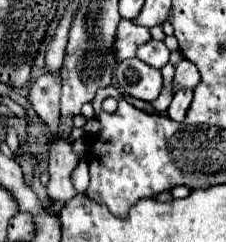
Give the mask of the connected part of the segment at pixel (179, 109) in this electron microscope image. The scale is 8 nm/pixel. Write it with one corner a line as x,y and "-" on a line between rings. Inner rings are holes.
188,88
180,90
180,92
172,98
172,102
170,102
168,116
170,116
174,122
182,122
184,116
186,116
186,112
188,112
188,108
190,108
190,102
192,102
192,90
188,90

